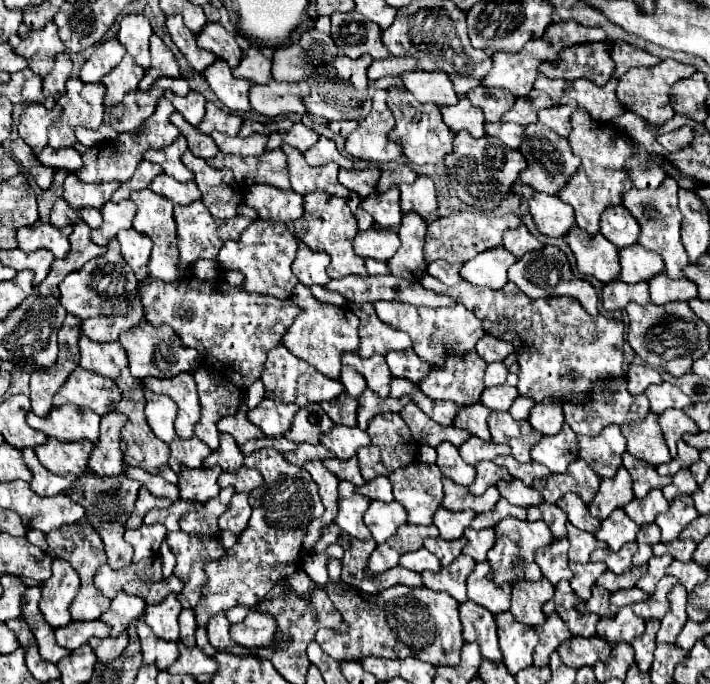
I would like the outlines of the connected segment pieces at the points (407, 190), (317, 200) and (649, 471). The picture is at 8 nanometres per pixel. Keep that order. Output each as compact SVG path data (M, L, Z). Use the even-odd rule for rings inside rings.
M418 175L414 183L398 185L398 189L400 189L400 207L404 213L416 211L426 219L438 207L434 181L426 175Z
M324 191L304 195L304 215L294 223L294 229L312 251L324 251L330 255L331 261L326 269L330 279L340 279L346 275L368 275L364 261L352 249L352 239L358 233L358 225L356 217L352 217L348 209L346 199L328 195Z
M624 453L622 461L624 461L624 467L632 475L636 499L642 499L650 489L662 489L664 485L668 485L672 481L672 477L660 477L656 473L654 465L648 465L646 461L640 461L640 459L632 457L630 453Z

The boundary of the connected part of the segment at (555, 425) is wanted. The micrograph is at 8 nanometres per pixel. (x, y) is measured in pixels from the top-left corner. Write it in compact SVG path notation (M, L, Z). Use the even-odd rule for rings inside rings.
M552 397L548 401L536 403L528 421L532 427L544 435L556 435L562 425L564 425L564 411L562 411L562 401Z

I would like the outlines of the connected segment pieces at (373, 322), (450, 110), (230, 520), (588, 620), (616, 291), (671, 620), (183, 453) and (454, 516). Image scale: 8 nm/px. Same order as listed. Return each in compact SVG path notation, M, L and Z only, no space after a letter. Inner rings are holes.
M354 305L354 313L360 317L360 357L372 357L376 353L386 355L390 351L404 351L412 345L410 337L404 331L398 331L394 327L388 327L382 323L374 311L372 305Z
M460 97L456 105L442 105L440 113L444 117L444 123L454 131L468 131L474 137L484 137L484 115L482 109L476 109L468 103L466 97Z
M234 493L234 497L228 503L228 509L220 515L218 525L220 525L220 529L228 529L228 531L240 535L248 527L250 513L252 513L252 507L248 503L248 495Z
M556 607L556 613L562 617L562 621L568 625L570 633L576 637L594 637L596 635L596 623L600 617L596 617L594 613L580 613L576 609L564 609L564 607Z
M616 279L616 281L610 281L604 285L602 305L606 311L622 311L630 301L636 301L640 305L646 305L650 301L646 281L640 281L636 285L628 285L628 283Z
M676 583L676 587L672 587L672 591L668 593L668 601L670 601L670 611L660 619L660 629L656 635L656 643L674 643L678 633L682 631L684 623L688 621L686 615L686 589L684 585Z
M198 437L192 439L174 439L170 443L170 459L168 465L174 469L174 473L180 473L180 467L202 467L202 459L208 457L212 451L208 449L208 445L204 445L204 441L200 441Z
M440 507L434 513L434 525L440 529L440 537L442 539L460 539L464 529L470 527L470 521L474 519L476 513L472 511L448 511L444 507Z

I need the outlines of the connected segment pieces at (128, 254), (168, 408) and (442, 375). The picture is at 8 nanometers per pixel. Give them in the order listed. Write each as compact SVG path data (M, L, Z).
M126 229L124 233L118 233L116 239L122 245L124 261L128 261L128 265L132 267L132 271L136 273L136 279L140 283L144 277L148 277L146 263L150 259L150 251L152 251L152 239L148 239L144 233L136 233L134 229Z
M144 389L144 397L146 397L146 417L148 417L150 429L158 439L162 439L164 443L170 443L176 437L174 419L176 419L178 407L170 397L156 395L150 389Z
M476 351L468 357L448 357L444 369L430 369L428 377L420 381L420 389L430 399L446 399L456 405L472 405L480 401L484 385L486 363Z

